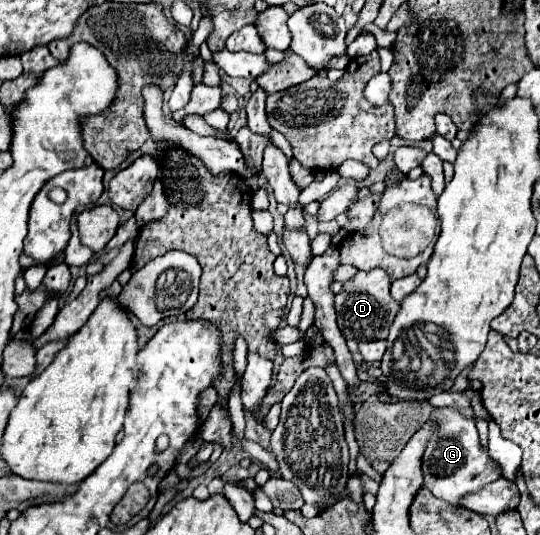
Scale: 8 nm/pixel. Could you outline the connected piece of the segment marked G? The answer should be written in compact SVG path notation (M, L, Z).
M435 408L431 412L431 418L435 418L435 422L439 422L439 434L435 434L435 438L431 438L431 442L427 444L427 450L423 454L423 476L425 476L425 486L431 490L433 496L445 500L451 506L459 506L459 500L471 492L481 490L485 484L491 484L495 480L501 478L501 468L499 464L489 456L489 450L481 446L479 440L479 432L475 428L475 420L473 418L463 418L455 408Z

